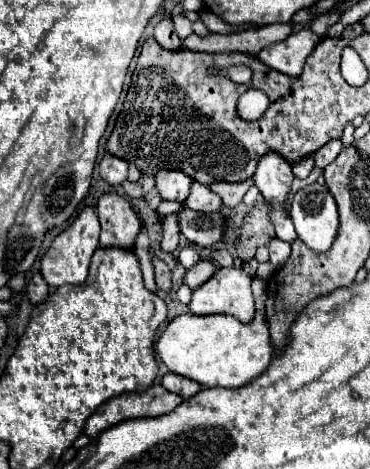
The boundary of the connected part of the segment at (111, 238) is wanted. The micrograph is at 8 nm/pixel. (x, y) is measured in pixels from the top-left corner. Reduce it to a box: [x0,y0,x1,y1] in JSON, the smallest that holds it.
[96,192,140,248]

